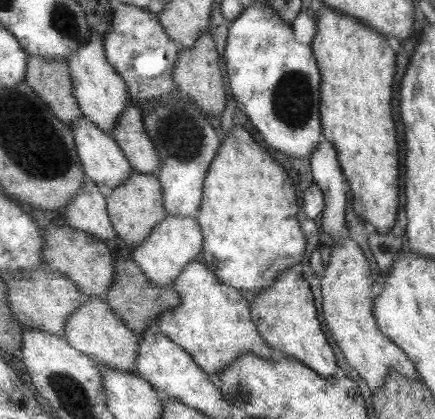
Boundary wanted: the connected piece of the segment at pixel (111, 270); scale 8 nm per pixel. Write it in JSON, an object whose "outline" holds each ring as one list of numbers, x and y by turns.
{"outline":[[50,224,43,228,43,242,43,265,46,265,49,271,63,274,74,281,78,290,88,297,97,296,102,299,109,293,110,285,115,281,115,265,104,243,99,243,95,237,84,231]]}

